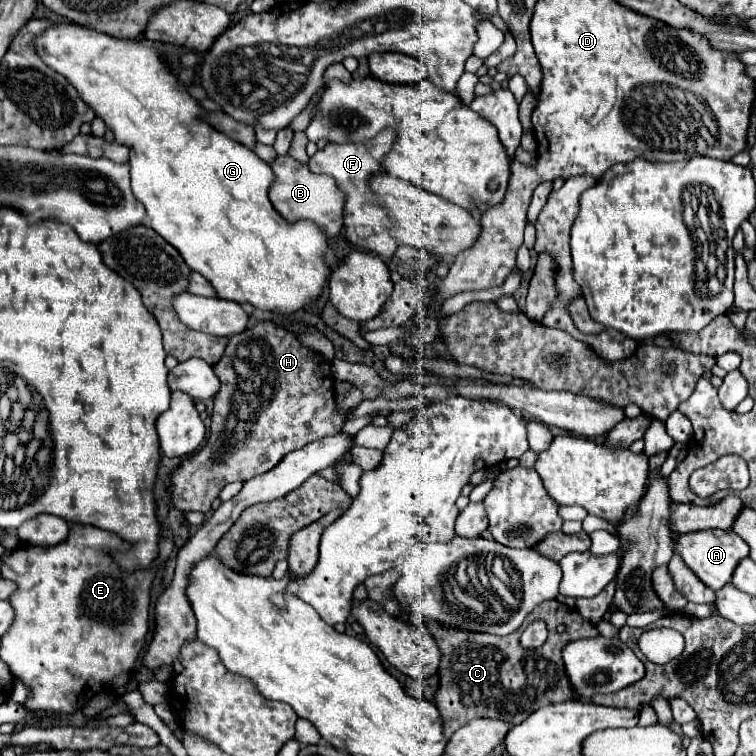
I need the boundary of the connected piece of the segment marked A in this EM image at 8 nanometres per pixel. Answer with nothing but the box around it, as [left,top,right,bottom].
[675,531,749,591]

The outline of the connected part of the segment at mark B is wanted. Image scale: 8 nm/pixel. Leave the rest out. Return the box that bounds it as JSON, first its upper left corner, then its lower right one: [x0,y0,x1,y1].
[269,155,345,237]

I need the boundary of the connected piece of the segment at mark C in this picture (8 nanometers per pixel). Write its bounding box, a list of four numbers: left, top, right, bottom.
[427,601,597,737]

